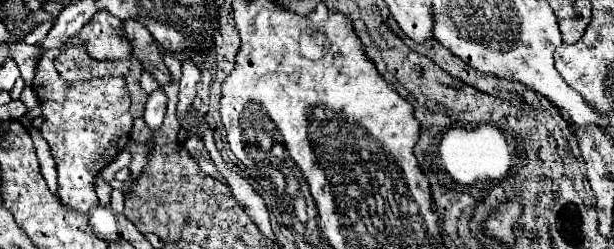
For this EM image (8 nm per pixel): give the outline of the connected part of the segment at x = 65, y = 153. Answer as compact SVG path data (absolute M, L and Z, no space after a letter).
M49 49L41 55L37 61L33 91L39 97L43 109L41 115L45 119L41 133L49 143L57 163L59 197L75 211L87 213L99 203L95 195L95 177L127 147L133 127L133 117L129 113L131 99L123 79L105 77L79 83L63 81L53 65L61 51L63 49Z

